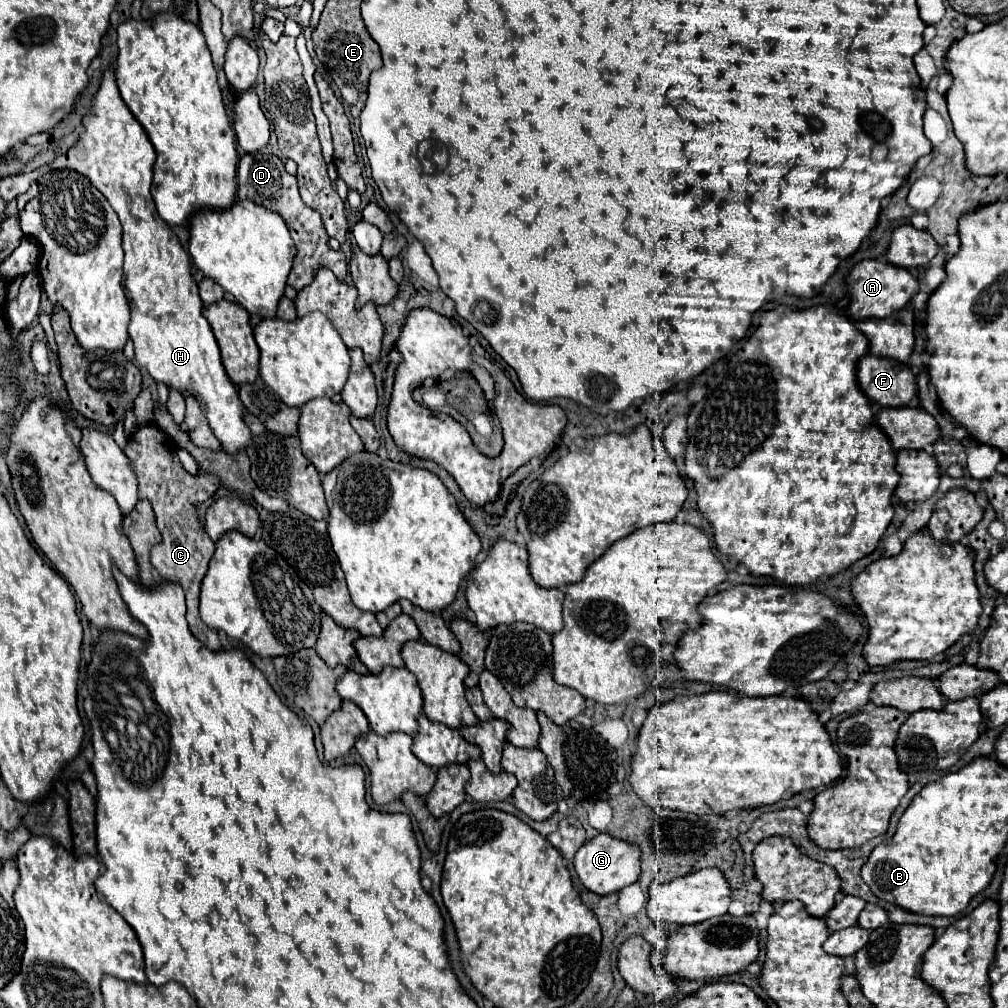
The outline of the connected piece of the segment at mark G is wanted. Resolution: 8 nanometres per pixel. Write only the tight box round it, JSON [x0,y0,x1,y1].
[574,833,640,895]

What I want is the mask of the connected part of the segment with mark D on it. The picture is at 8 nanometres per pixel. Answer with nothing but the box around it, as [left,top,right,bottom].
[238,151,348,291]

